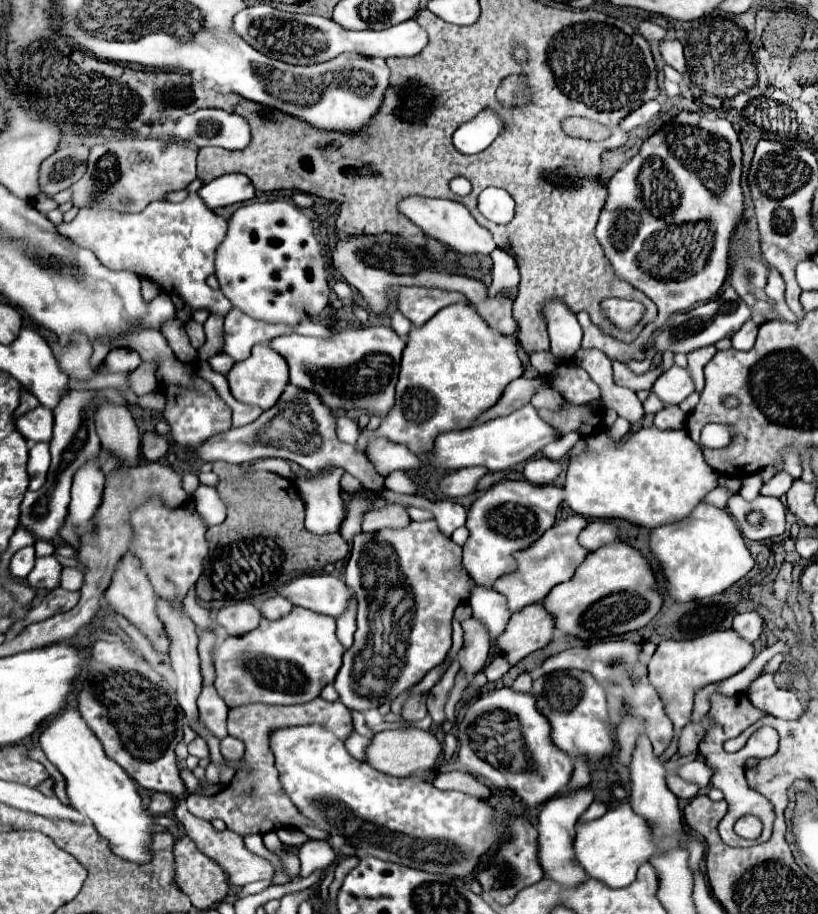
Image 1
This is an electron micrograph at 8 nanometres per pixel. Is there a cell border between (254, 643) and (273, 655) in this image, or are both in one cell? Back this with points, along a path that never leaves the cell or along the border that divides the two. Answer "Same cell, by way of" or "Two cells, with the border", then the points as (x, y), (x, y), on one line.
Same cell, by way of (268, 642)

